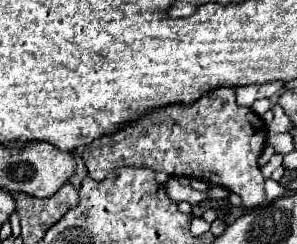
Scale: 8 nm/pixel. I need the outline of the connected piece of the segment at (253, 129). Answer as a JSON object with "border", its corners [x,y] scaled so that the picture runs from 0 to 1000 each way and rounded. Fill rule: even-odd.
{"border":[[[710,365],[710,381],[670,398],[670,414],[643,430],[556,430],[549,447],[515,447],[508,463],[475,471],[468,488],[414,512],[401,537],[374,553],[347,553],[306,578],[286,602],[253,611],[253,627],[286,660],[300,725],[340,742],[387,684],[421,676],[495,676],[522,701],[562,701],[582,725],[643,725],[710,758],[744,758],[818,816],[825,848],[865,848],[892,824],[886,783],[886,717],[872,701],[872,643],[892,611],[899,520],[886,488],[852,463],[838,439],[811,439],[791,414],[791,365]]]}

